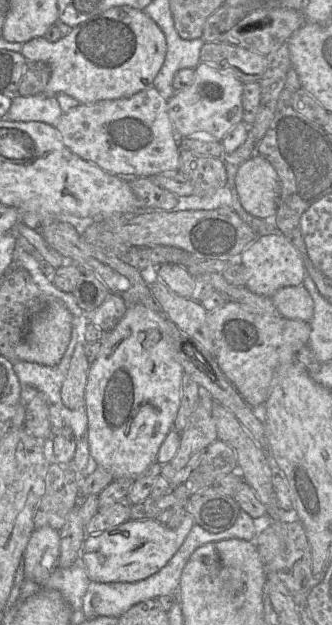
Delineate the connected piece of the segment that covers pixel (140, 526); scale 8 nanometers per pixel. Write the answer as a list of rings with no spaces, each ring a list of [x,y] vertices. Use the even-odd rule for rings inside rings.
[[[186,514],[176,529],[167,528],[154,519],[128,520],[100,534],[87,535],[83,541],[79,563],[90,581],[101,583],[138,582],[158,572],[183,544],[195,522]]]

